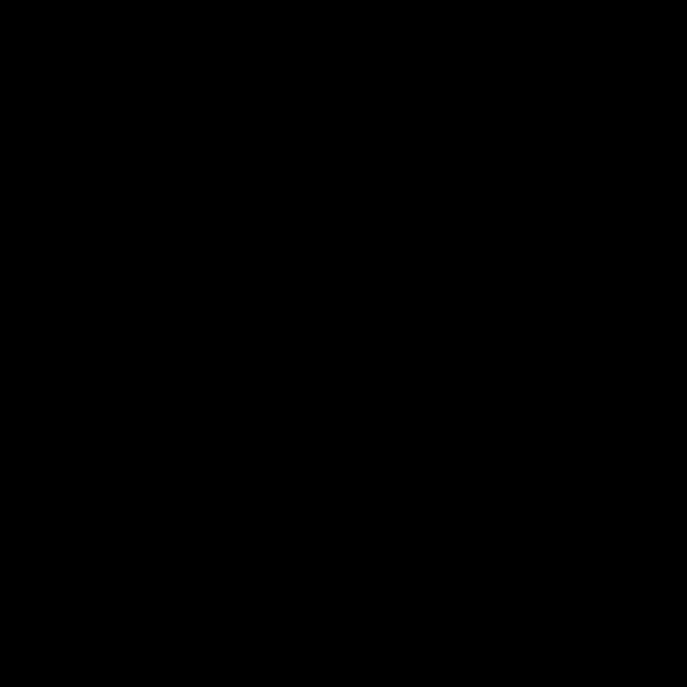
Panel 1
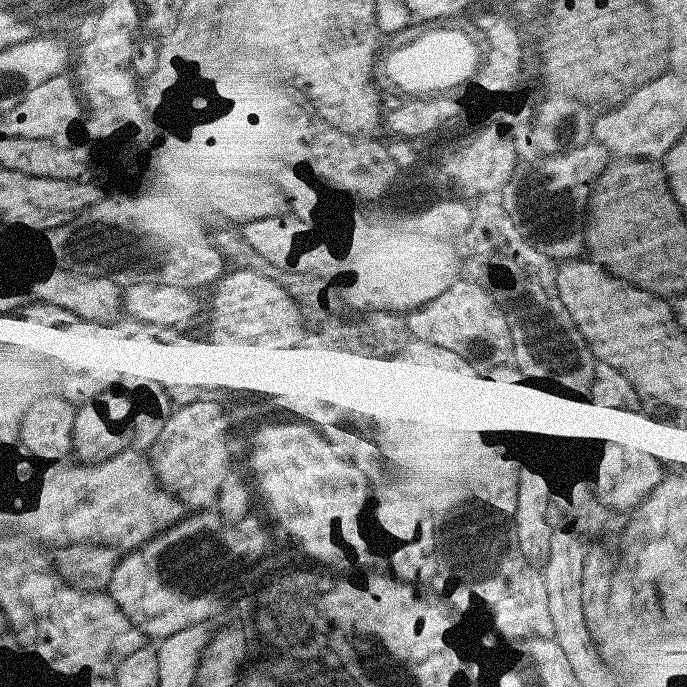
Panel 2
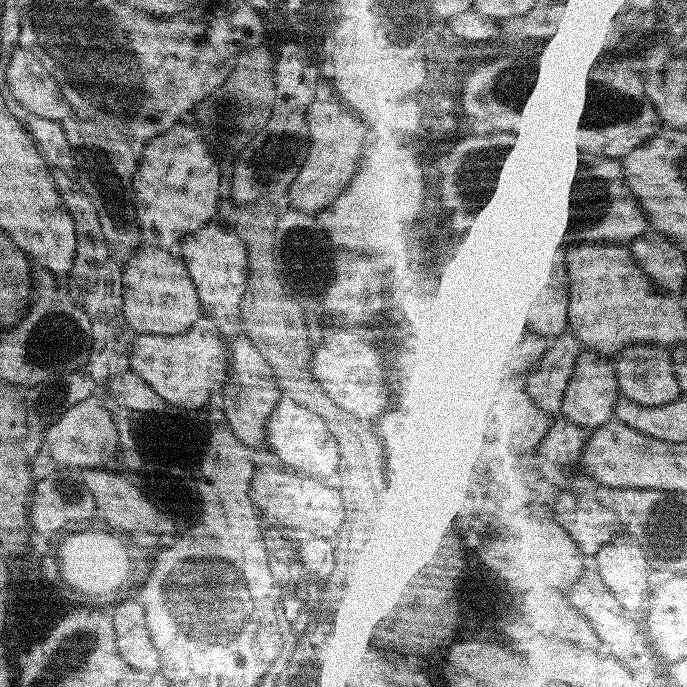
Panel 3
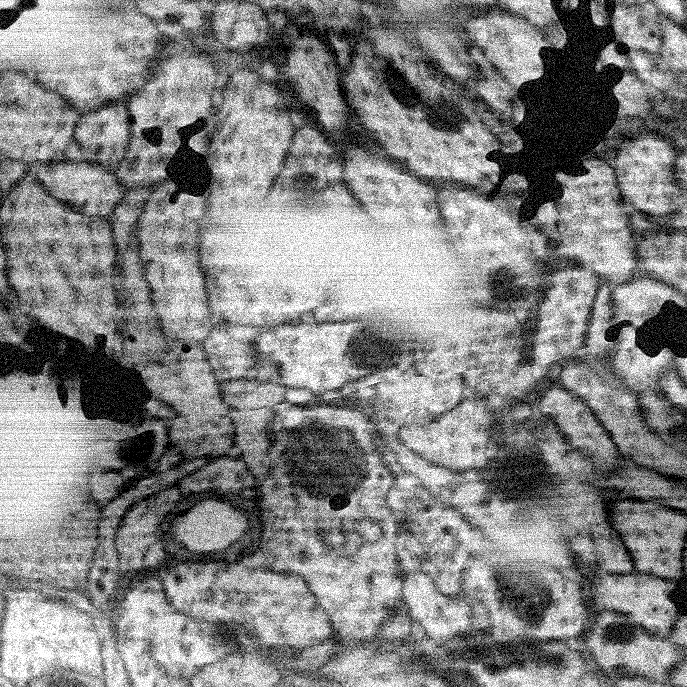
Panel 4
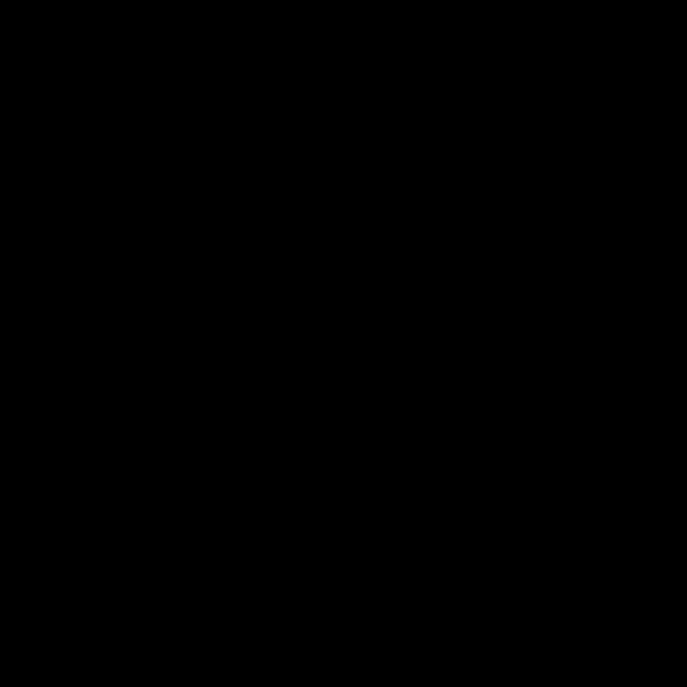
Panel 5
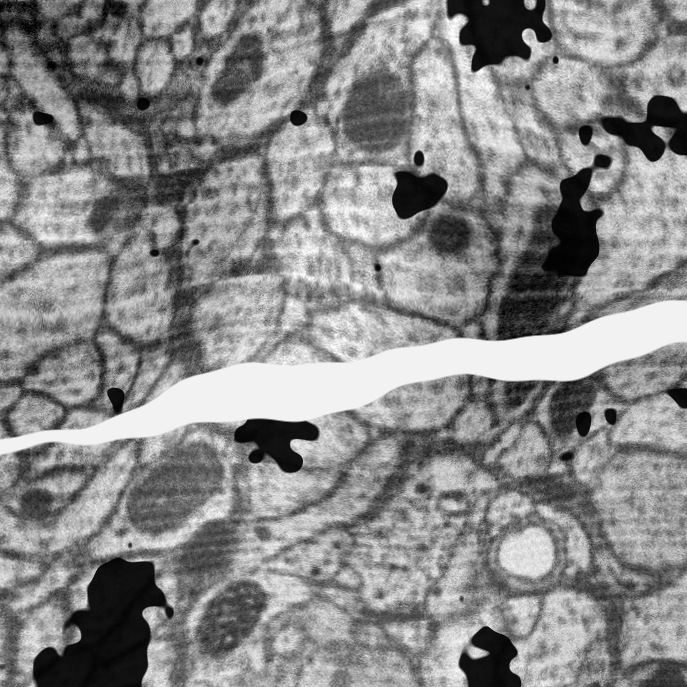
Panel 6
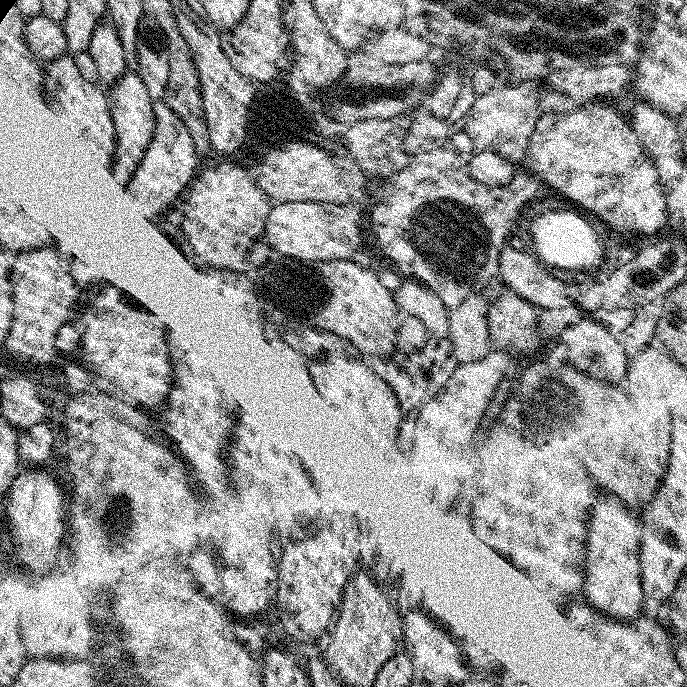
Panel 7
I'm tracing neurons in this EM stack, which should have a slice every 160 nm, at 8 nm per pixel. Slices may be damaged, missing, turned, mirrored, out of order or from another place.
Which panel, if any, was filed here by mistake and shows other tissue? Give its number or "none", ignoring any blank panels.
none

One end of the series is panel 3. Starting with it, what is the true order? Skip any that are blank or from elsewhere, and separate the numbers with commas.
3, 2, 6, 4, 7

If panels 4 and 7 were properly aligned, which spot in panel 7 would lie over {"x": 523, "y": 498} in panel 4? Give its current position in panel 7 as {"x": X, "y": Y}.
{"x": 311, "y": 105}

